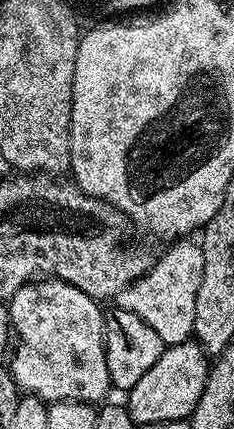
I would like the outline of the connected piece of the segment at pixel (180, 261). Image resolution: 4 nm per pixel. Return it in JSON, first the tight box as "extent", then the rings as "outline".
{"extent":[115,238,203,346],"outline":[[[181,238],[176,242],[170,243],[169,248],[162,256],[159,256],[135,282],[131,282],[120,294],[115,297],[116,307],[123,310],[131,310],[131,314],[139,314],[155,334],[166,346],[170,344],[182,344],[184,340],[193,336],[193,327],[195,326],[195,298],[199,294],[199,282],[203,278],[203,250],[200,243],[192,239]]]}

